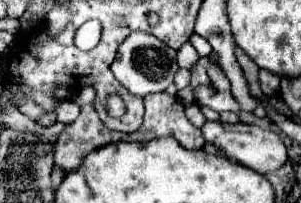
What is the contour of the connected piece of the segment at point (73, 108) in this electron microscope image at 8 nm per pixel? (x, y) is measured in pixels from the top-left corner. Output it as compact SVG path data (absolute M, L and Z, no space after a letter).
M64 100L60 106L56 106L56 114L58 114L58 120L68 126L78 118L80 106L76 102L72 102L72 100Z

